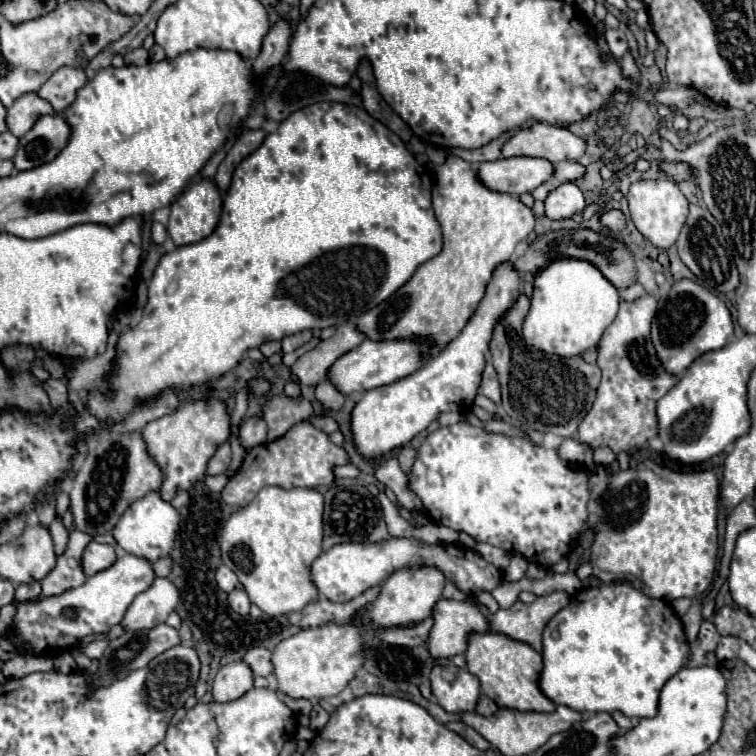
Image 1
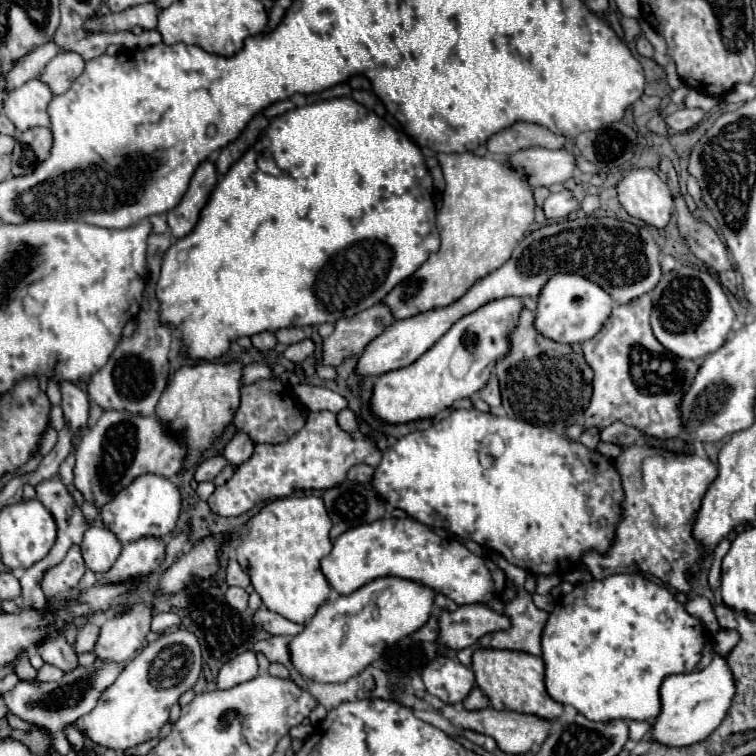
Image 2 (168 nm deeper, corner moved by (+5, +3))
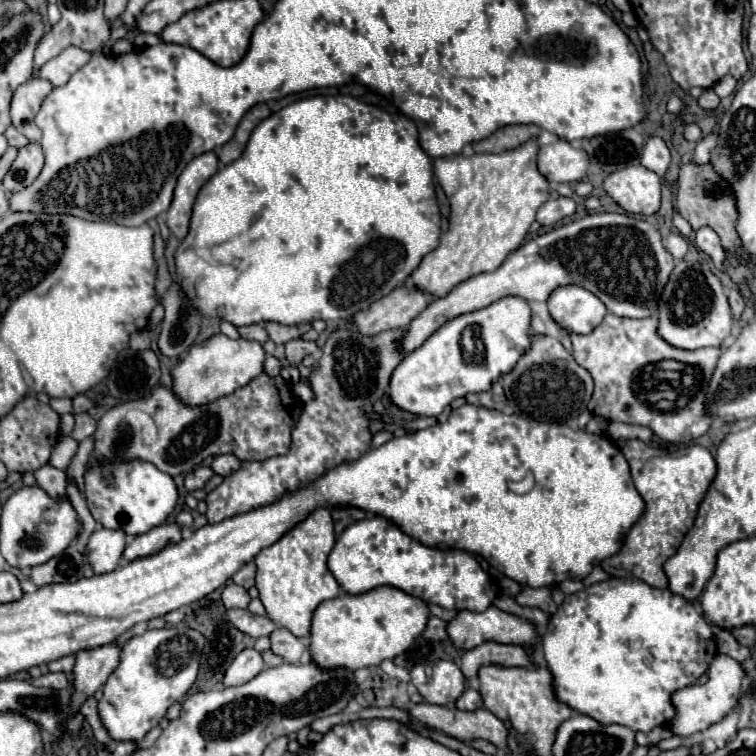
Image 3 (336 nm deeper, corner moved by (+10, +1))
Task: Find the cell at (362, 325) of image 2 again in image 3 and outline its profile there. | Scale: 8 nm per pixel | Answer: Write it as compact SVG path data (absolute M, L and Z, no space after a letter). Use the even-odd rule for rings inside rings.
M396 287L392 293L354 315L360 333L382 333L384 329L404 329L430 303L430 295Z

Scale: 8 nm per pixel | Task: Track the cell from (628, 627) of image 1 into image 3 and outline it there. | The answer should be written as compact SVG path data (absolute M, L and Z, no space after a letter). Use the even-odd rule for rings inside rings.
M636 577L608 579L568 595L550 617L542 635L542 651L554 677L554 695L558 701L602 725L618 723L644 733L674 717L670 695L676 689L696 683L718 653L708 621L690 601L674 595L670 589L650 587Z

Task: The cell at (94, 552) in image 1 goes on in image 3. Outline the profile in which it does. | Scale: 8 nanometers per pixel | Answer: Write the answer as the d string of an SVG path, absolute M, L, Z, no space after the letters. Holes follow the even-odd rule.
M98 529L90 535L86 545L86 559L96 575L110 573L122 563L122 551L126 547L126 533L122 529Z

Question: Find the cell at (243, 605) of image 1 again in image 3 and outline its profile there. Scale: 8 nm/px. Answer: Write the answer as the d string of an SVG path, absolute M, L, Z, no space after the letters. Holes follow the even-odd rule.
M228 581L226 587L222 589L222 603L224 603L226 609L234 609L234 607L246 609L248 603L250 603L250 595L244 587L234 585L232 581Z

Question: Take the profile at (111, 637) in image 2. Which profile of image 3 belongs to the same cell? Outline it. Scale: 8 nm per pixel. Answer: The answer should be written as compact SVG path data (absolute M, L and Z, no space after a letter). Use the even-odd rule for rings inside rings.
M108 643L96 649L84 649L76 653L74 665L74 693L72 693L72 713L78 711L80 703L90 697L96 689L104 685L110 673L120 663L120 645Z

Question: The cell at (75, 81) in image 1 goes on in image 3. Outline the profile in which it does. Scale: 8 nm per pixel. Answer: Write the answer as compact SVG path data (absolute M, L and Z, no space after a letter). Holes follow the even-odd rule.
M68 47L40 69L40 77L50 81L54 87L60 87L70 79L72 73L76 73L80 67L84 67L88 63L88 59L90 59L90 53L86 53L78 47Z

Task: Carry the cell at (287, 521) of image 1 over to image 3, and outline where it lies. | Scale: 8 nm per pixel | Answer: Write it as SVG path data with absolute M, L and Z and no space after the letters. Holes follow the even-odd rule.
M316 507L308 517L296 523L280 541L270 547L264 547L256 557L256 589L260 601L266 607L268 617L294 633L296 637L308 637L310 619L314 609L326 601L334 599L340 593L340 585L326 567L328 553L334 547L334 525L330 511L326 507Z

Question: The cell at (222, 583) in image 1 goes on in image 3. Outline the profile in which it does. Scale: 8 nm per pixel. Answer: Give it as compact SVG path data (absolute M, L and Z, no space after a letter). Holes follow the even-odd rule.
M246 563L242 569L238 569L232 577L232 581L244 589L250 589L254 585L254 573L256 573L256 565L254 563Z

